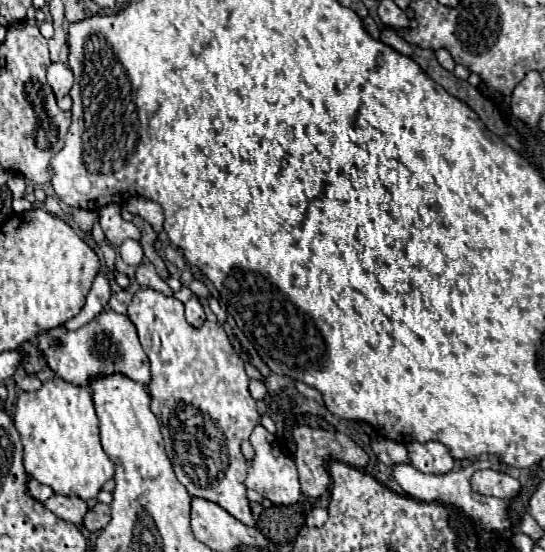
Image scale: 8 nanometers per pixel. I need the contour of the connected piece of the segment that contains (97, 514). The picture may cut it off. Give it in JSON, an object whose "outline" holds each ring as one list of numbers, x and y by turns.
{"outline":[[98,502,92,510,88,510,86,516,84,516,84,520,82,520,82,524,84,524,84,528,86,528,88,532,98,532,98,530,102,530,108,522,110,522,110,506,100,504,100,502]]}

